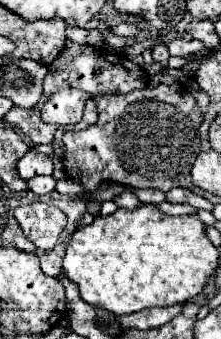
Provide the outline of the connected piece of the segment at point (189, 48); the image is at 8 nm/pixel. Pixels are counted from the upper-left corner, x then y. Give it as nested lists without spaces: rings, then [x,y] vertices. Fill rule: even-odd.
[[[181,37],[173,39],[169,45],[167,45],[169,53],[173,57],[187,57],[187,55],[193,55],[193,53],[199,53],[205,49],[205,45],[201,45],[197,39],[191,39],[191,41],[185,41]]]

